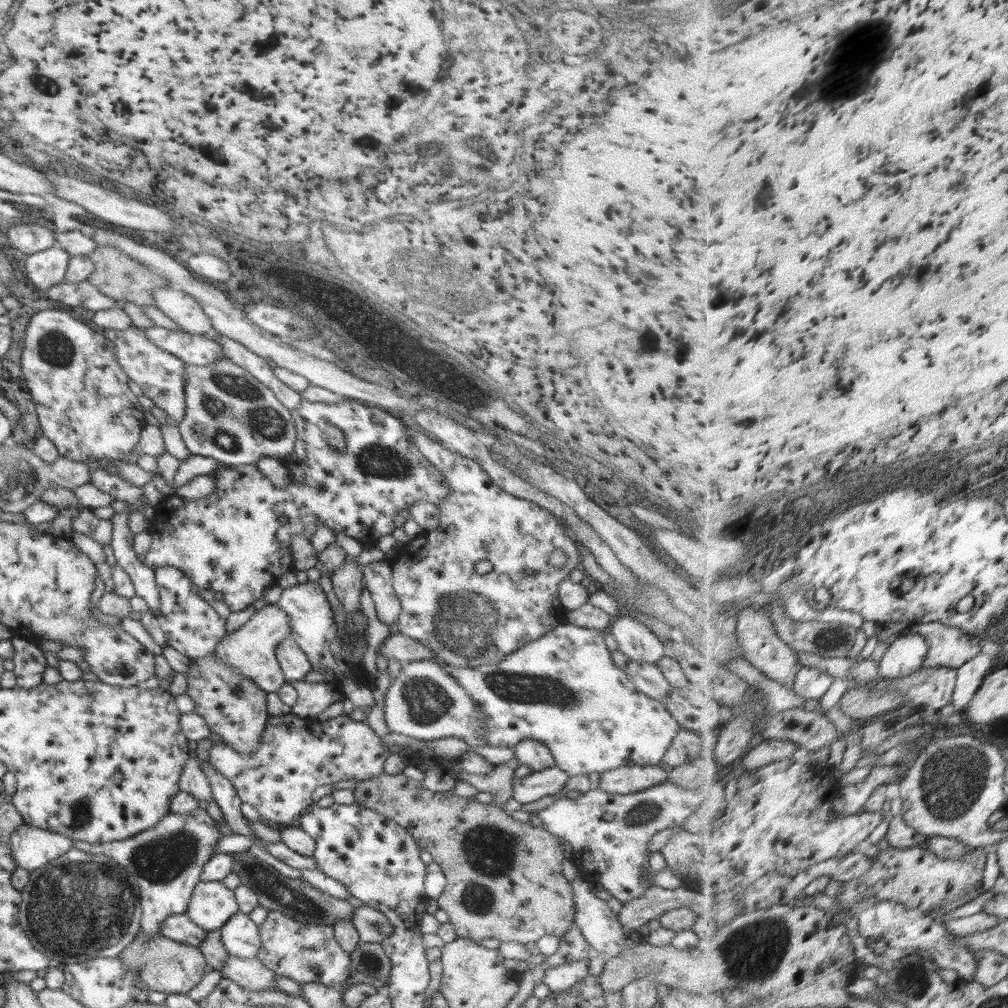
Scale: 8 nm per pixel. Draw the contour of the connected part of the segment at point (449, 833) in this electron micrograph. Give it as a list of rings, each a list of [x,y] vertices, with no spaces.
[[[402,773],[398,775],[382,774],[372,779],[360,781],[355,786],[356,803],[360,806],[374,809],[378,814],[384,815],[386,818],[393,820],[396,824],[403,826],[414,838],[417,846],[432,855],[433,861],[442,869],[447,883],[441,895],[436,899],[440,910],[444,910],[449,916],[449,921],[453,924],[455,933],[458,937],[470,938],[477,942],[484,938],[496,938],[500,942],[512,941],[520,944],[528,944],[528,942],[537,943],[542,936],[550,934],[552,936],[561,937],[575,922],[575,902],[572,888],[572,881],[564,878],[561,873],[563,860],[569,858],[564,854],[564,848],[561,845],[562,839],[547,832],[544,828],[534,827],[527,823],[522,823],[510,817],[508,813],[501,807],[497,807],[492,803],[479,802],[476,797],[462,797],[450,792],[439,793],[423,788],[421,783],[416,780],[407,779]]]

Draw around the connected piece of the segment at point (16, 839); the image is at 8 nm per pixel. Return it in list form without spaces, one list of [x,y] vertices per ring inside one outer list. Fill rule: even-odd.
[[[24,823],[11,834],[9,847],[15,864],[29,873],[68,852],[72,840]]]

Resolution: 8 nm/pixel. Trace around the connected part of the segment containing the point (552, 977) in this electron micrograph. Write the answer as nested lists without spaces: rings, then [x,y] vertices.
[[[588,960],[574,961],[547,968],[542,984],[551,992],[564,993],[588,976]]]

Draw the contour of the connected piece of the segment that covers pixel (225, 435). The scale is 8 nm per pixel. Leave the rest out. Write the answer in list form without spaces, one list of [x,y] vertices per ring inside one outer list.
[[[217,358],[208,366],[185,364],[184,389],[186,412],[178,428],[191,454],[206,456],[226,465],[256,465],[264,457],[284,459],[295,449],[295,422],[289,411],[270,388],[262,385],[244,368],[231,360]]]

